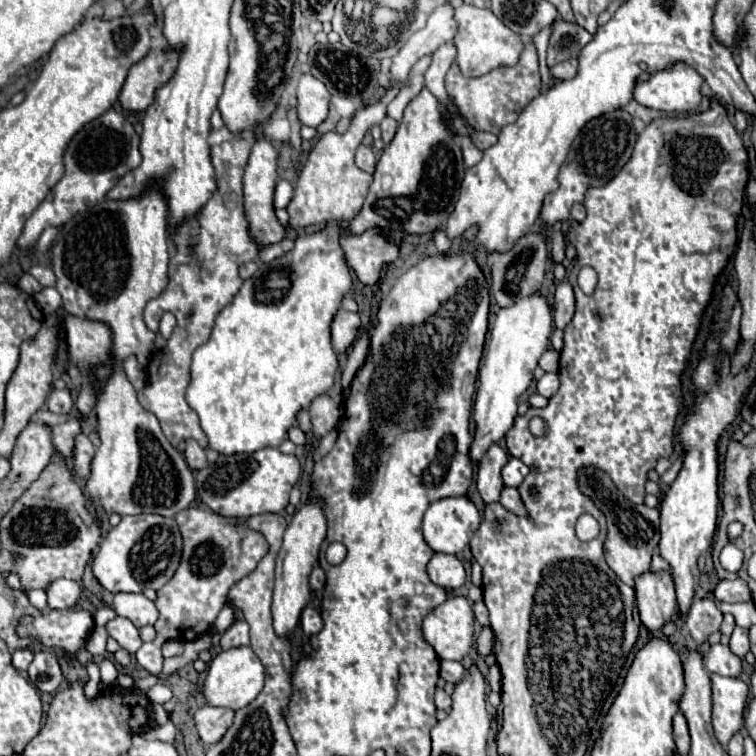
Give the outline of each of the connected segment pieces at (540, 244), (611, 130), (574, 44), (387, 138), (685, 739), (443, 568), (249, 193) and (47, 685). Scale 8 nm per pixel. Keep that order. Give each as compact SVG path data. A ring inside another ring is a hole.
M527 233L523 235L517 245L499 255L493 253L487 257L487 267L491 275L491 291L495 297L495 303L499 307L509 307L519 297L529 297L533 293L539 293L543 275L545 275L545 263L547 263L547 245L545 245L545 233Z
M615 109L611 113L605 113L601 117L591 119L575 137L575 145L569 151L565 163L559 171L559 189L549 193L545 197L541 219L547 227L553 227L555 223L563 223L569 219L569 211L575 203L583 201L583 195L587 189L595 185L607 185L629 161L631 151L635 145L635 133L633 133L633 117L625 109Z
M561 17L553 21L553 33L549 39L547 49L547 67L553 67L561 61L567 61L571 57L579 57L579 51L593 39L591 33L587 33L577 23L567 23Z
M385 117L383 121L381 121L381 135L383 135L383 141L385 143L391 143L391 139L395 137L395 131L397 131L397 121L395 119L391 119L391 117Z
M681 713L673 717L673 733L675 733L675 745L679 753L689 753L689 729L687 721Z
M435 553L427 563L427 573L435 585L441 585L447 591L459 589L465 583L463 563L455 555Z
M257 139L255 145L251 147L251 157L245 167L243 191L245 191L245 215L249 219L249 231L259 247L269 243L279 243L285 237L285 227L277 221L273 209L275 183L277 183L277 151L269 141Z
M37 651L27 673L29 673L29 681L41 693L55 693L63 683L59 661L51 651Z

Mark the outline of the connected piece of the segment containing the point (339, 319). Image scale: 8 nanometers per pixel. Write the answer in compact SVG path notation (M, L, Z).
M345 309L337 311L333 325L331 325L333 347L335 347L337 353L345 353L353 345L359 327L361 327L361 321L359 321L357 313L349 313Z

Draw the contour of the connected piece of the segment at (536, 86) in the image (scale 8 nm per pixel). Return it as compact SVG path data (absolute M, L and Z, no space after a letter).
M527 43L525 49L521 51L521 57L519 57L517 65L493 69L493 73L487 73L485 77L465 77L465 75L457 69L457 63L453 63L451 69L447 71L447 77L445 77L445 89L447 89L449 97L455 101L457 109L459 109L459 115L461 115L475 131L499 133L505 125L509 125L509 123L513 123L513 121L517 119L517 113L521 113L521 109L525 109L525 105L529 105L529 101L533 101L533 97L537 97L537 93L539 93L539 89L541 89L537 49L535 49L533 43Z

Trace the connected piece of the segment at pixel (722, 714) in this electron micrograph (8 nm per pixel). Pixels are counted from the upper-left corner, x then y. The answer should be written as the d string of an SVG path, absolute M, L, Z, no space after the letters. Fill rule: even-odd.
M711 675L713 685L713 729L725 747L729 739L743 729L743 711L749 689L741 679Z

